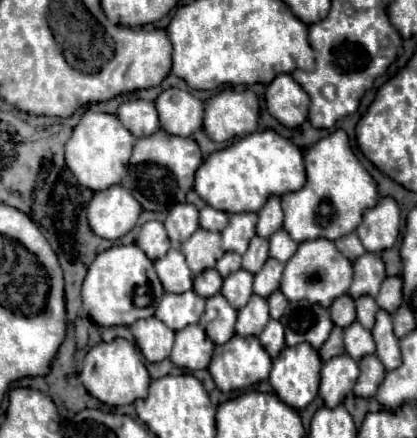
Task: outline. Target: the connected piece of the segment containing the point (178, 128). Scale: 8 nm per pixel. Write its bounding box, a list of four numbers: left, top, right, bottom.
[157,89,203,137]

